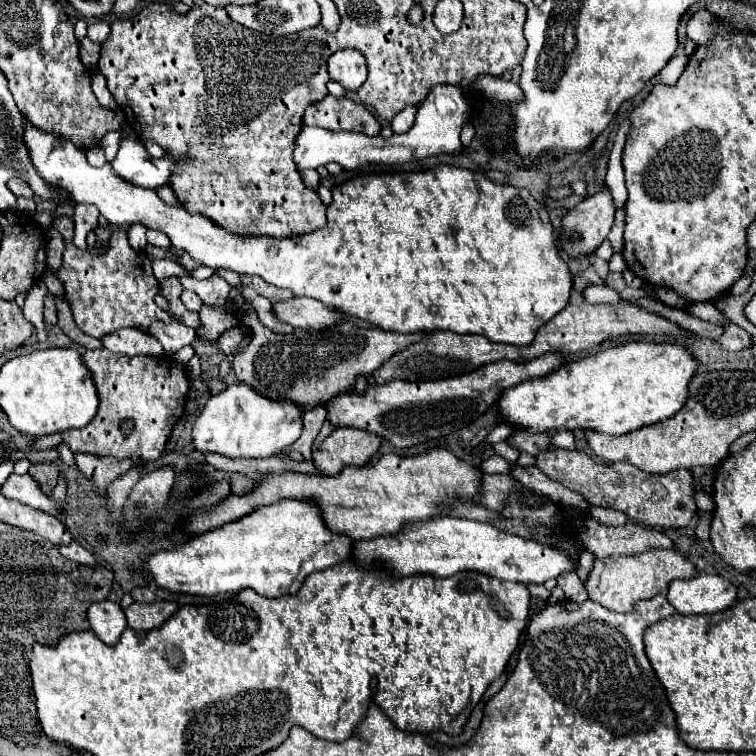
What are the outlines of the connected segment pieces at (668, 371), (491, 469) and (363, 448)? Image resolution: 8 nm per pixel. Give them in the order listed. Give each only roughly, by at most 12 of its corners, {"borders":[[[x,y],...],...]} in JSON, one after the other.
{"borders":[[[629,341],[499,397],[543,433],[623,435],[679,413],[697,359]],[[497,455],[481,463],[489,474],[509,474],[512,463]],[[341,427],[317,451],[323,475],[367,465],[379,451],[373,433]]]}

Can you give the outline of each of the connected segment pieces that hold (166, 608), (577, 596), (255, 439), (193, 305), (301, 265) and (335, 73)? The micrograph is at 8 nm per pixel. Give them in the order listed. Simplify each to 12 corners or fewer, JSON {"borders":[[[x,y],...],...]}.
{"borders":[[[175,601],[133,603],[125,609],[131,629],[163,625],[179,605]],[[577,573],[557,579],[565,599],[585,603],[587,591]],[[249,385],[211,395],[193,423],[201,453],[271,457],[303,411]],[[183,291],[181,301],[189,311],[203,307],[201,297],[193,291]],[[23,119],[111,225],[381,329],[529,345],[569,301],[543,205],[455,165],[233,235]],[[355,49],[335,51],[329,77],[347,91],[367,79],[365,57]]]}

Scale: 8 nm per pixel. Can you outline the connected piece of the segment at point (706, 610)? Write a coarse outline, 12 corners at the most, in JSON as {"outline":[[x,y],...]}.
{"outline":[[719,575],[673,581],[667,601],[681,615],[709,615],[735,603]]}

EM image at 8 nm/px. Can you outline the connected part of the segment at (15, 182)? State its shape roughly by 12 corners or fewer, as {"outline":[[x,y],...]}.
{"outline":[[13,177],[7,183],[15,197],[31,197],[33,189]]}

